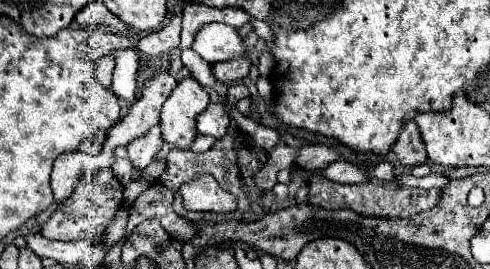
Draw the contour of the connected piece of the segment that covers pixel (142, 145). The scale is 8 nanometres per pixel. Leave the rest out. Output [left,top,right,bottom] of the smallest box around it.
[127,125,163,169]

